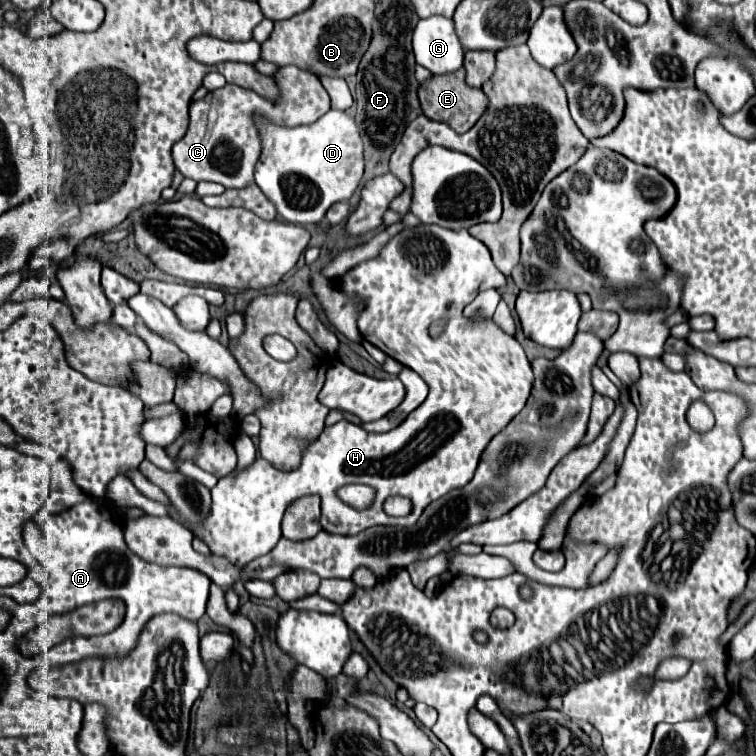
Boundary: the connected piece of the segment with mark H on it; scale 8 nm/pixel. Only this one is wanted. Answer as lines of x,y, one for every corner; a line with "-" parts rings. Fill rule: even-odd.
439,225
403,229
383,247
379,257
353,267
347,275
337,279
337,287
341,291
351,297
363,297
367,301
367,309
359,317
359,331
363,339
379,347
385,355
393,357
401,365
419,373
421,379
429,385
427,399
413,413
409,413
409,417
399,427
387,433
365,433
361,425
349,421
339,421
331,427
325,427
317,439
305,445
301,465
293,471
271,467
269,461
255,461
245,471
219,479
219,483
211,489
211,515
201,527
193,529
195,537
203,539
211,553
223,555
233,563
243,565
269,553
277,545
281,539
281,521
285,509
299,497
321,497
321,525
327,533
357,535
373,525
411,527
431,501
443,497
451,489
467,485
475,473
483,449
525,407
533,385
531,365
515,337
507,335
493,320
473,321
461,315
461,309
465,309
465,305
471,303
481,289
505,285
507,277
495,267
485,243
469,235
469,231
451,231
-
435,321
445,321
445,329
439,339
429,335
429,325
-
349,483
367,483
377,489
377,499
367,511
355,511
335,495
339,487
-
395,495
411,499
413,507
409,515
391,517
383,511
383,503

